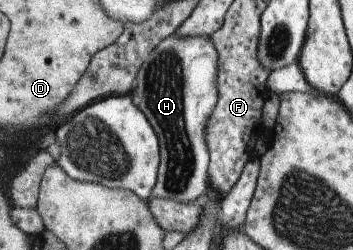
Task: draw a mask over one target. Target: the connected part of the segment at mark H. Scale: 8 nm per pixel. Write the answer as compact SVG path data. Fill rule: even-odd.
M169 35L163 39L148 57L145 58L137 73L137 83L129 94L133 104L147 117L158 138L160 147L160 165L157 183L151 191L152 198L166 198L191 203L200 199L209 189L207 171L210 155L205 141L207 121L217 103L217 73L219 57L209 37L177 37Z

